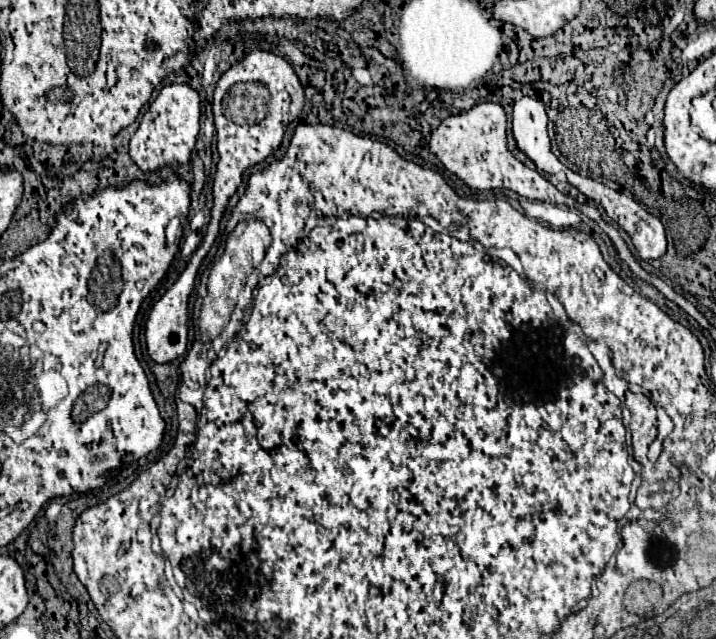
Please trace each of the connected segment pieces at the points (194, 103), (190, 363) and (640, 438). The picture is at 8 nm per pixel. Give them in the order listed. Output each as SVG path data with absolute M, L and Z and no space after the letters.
M190 85L164 87L158 93L156 101L150 105L148 113L142 117L138 131L130 139L132 161L144 173L158 171L166 165L188 165L198 137L198 119L200 119L200 101L198 93Z
M216 343L210 345L194 345L192 351L188 351L186 359L180 365L182 379L188 383L190 389L200 389L206 385L204 373L210 367L210 363L216 359Z
M626 393L626 405L630 409L630 431L634 451L648 451L650 443L658 435L656 427L656 407L646 395Z

